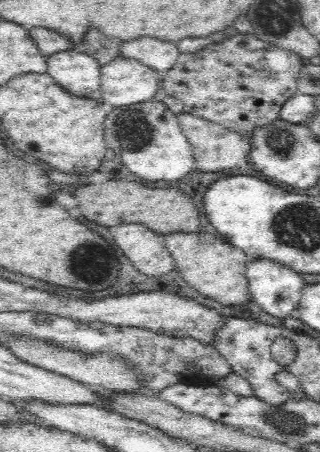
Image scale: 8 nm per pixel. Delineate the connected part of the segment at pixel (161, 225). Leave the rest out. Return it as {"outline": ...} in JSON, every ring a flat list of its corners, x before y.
{"outline":[[107,181,101,184,87,184,75,189,75,197,79,201,79,211,99,226,106,228,119,225,139,224,149,228,161,237,176,233,193,233,199,229,197,207,191,199,177,189,147,189,131,181]]}

